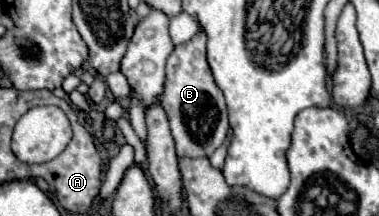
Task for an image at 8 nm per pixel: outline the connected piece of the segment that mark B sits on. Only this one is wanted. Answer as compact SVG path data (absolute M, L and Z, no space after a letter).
M197 33L189 43L177 45L167 59L165 91L161 95L163 109L169 117L171 135L175 139L177 157L211 157L227 137L227 107L219 87L213 81L209 63L205 59L205 33Z

